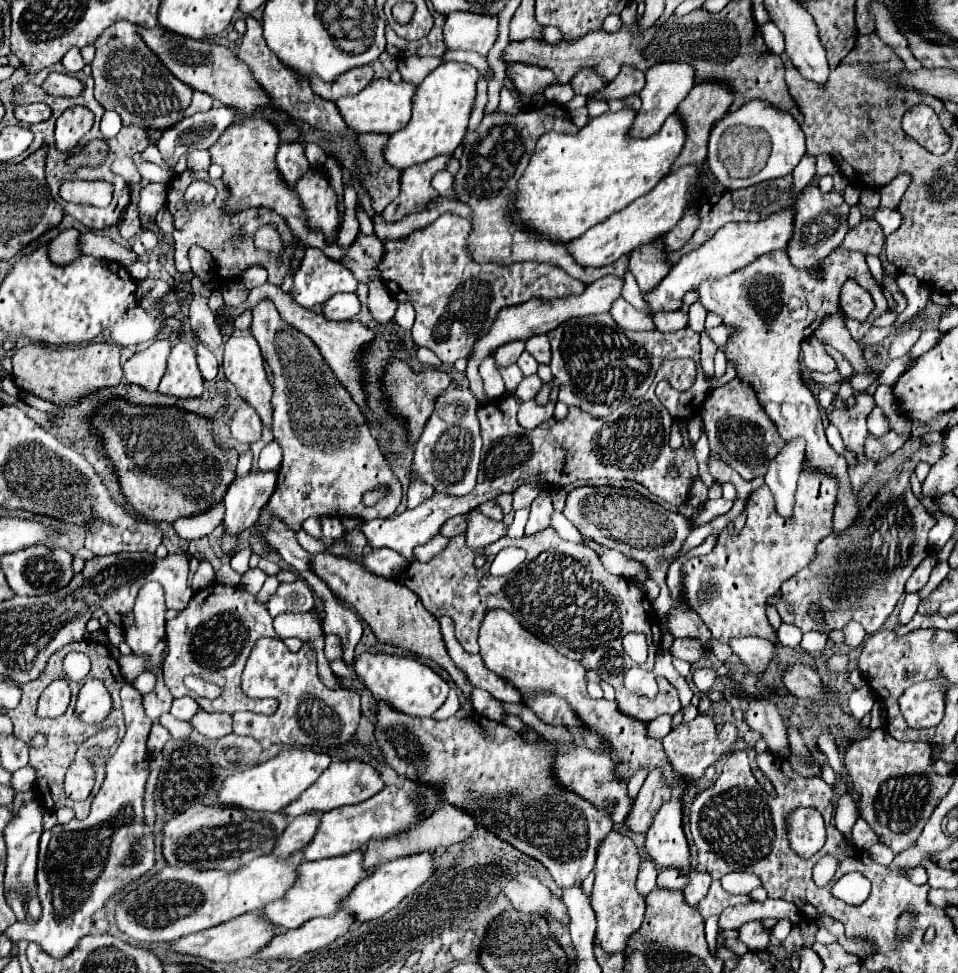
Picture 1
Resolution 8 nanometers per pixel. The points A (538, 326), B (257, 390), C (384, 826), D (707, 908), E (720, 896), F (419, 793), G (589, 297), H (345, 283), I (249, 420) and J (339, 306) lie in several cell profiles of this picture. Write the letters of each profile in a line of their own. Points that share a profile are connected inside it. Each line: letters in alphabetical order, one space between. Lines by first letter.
A G
B
C F
D E
H
I
J

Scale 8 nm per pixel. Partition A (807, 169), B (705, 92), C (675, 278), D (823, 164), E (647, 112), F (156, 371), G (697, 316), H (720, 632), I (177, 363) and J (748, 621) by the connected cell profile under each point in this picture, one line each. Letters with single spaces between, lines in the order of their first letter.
A
B
C
D
E
F
G
H J
I

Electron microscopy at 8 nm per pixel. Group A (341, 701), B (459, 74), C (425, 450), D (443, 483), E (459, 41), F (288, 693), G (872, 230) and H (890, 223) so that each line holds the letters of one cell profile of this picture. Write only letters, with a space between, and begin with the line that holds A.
A F
B
C D
E
G
H

